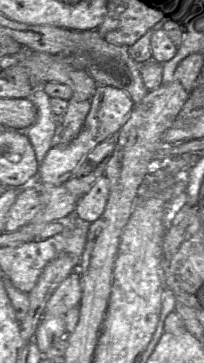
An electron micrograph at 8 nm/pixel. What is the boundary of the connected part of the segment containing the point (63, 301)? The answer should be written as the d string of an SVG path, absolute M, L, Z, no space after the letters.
M78 272L67 276L52 293L46 304L45 315L66 316L74 307L79 307L82 297L81 280Z

